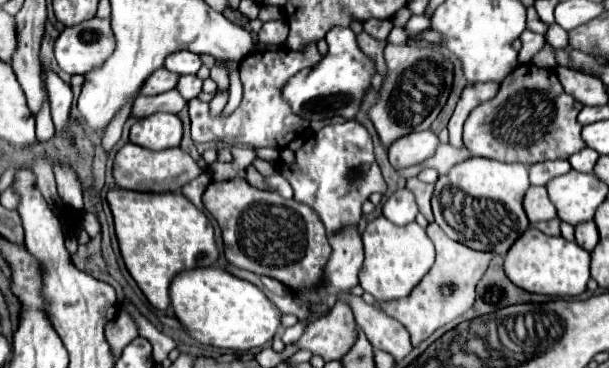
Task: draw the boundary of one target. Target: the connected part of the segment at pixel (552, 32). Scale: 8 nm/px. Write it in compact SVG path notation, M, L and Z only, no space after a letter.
M551 24L545 32L545 40L553 48L567 48L567 32L559 24Z

